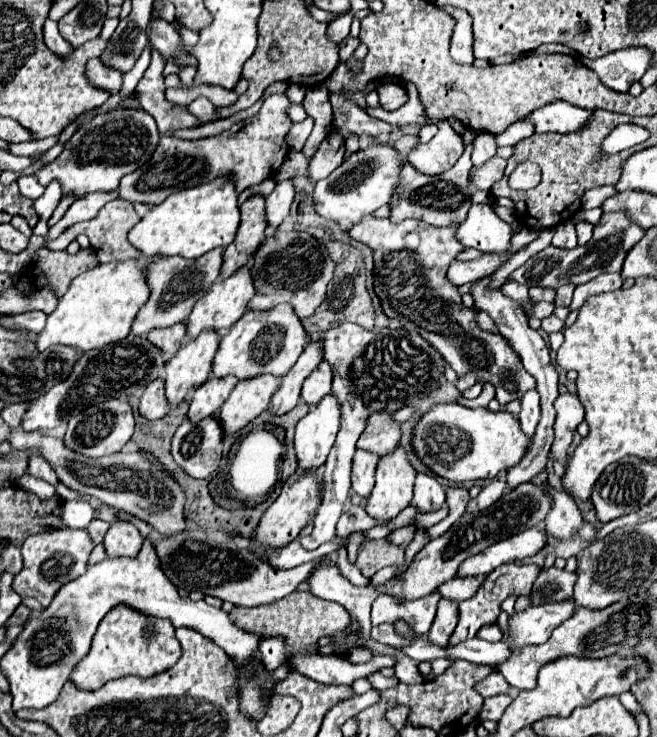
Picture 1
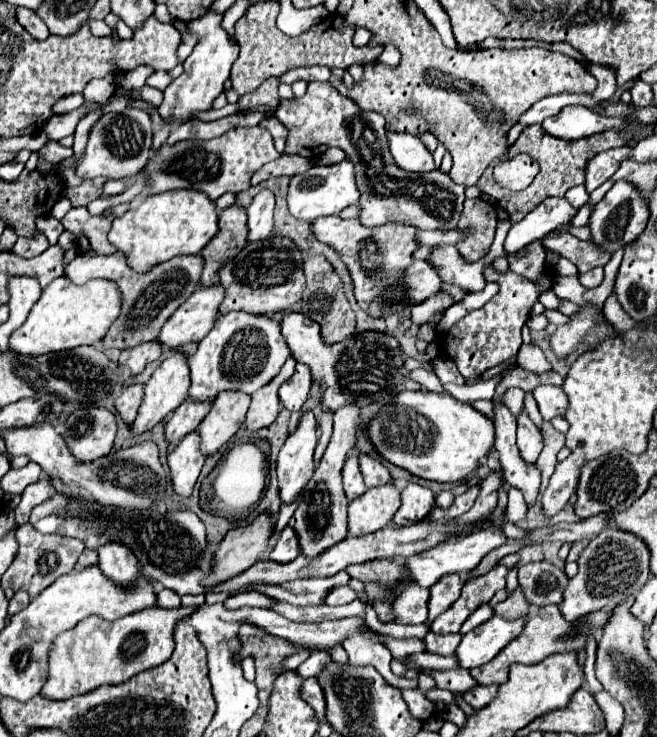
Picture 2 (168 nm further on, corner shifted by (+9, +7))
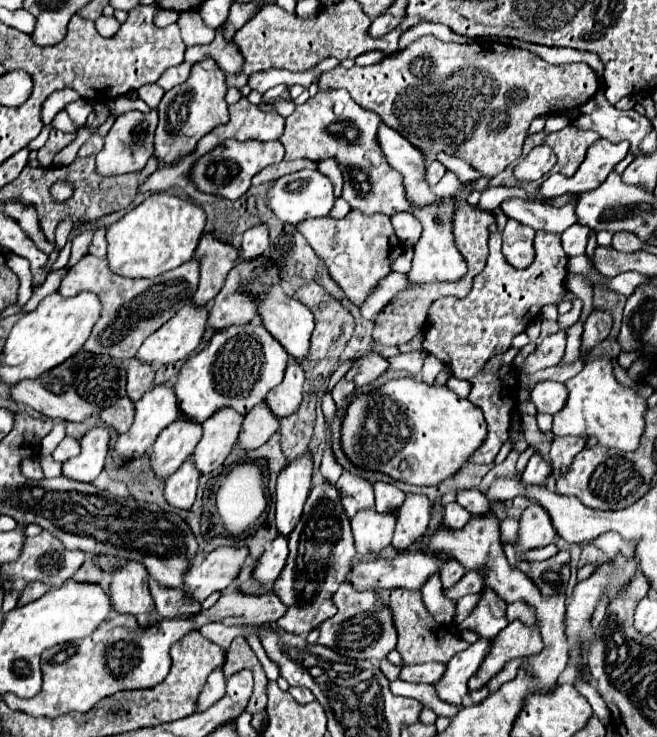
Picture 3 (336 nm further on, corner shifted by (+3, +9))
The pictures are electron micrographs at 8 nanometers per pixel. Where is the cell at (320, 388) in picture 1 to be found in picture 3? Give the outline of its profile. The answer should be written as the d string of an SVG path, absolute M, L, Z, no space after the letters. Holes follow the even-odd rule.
M290 363L286 367L284 381L278 387L274 387L274 391L270 391L266 395L268 409L278 419L292 415L300 407L302 385L304 385L304 371L302 371L302 367L298 367L296 363Z

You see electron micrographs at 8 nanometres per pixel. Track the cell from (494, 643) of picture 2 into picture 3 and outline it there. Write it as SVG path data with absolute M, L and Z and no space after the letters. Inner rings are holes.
M480 639L478 643L470 645L466 651L454 655L454 659L448 661L444 675L440 677L440 681L434 683L440 701L460 707L462 697L468 693L466 683L478 669L478 663L482 663L486 649L490 649L490 639Z

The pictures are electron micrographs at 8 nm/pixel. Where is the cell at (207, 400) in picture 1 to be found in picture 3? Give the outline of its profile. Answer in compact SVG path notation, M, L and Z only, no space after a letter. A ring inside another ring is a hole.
M178 419L166 427L150 451L150 467L162 481L170 477L192 455L202 437L202 427L186 419Z

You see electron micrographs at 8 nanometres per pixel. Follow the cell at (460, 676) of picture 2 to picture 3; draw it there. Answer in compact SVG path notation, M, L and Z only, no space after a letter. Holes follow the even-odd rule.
M420 663L420 665L406 665L400 671L400 679L408 683L434 683L434 679L442 677L446 667L442 663Z

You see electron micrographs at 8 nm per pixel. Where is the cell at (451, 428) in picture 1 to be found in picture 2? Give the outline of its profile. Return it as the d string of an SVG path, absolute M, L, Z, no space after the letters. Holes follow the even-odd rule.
M402 391L390 405L386 405L368 425L370 439L376 451L390 463L410 471L416 477L456 483L464 481L478 469L482 457L494 447L494 421L476 411L470 403L462 403L448 393Z

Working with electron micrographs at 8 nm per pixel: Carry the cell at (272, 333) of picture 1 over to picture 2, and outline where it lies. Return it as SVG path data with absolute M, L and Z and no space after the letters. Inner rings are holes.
M230 311L216 319L214 329L198 343L198 351L188 359L190 365L190 399L214 399L220 391L240 389L246 393L266 385L290 357L290 347L280 333L280 323L266 315Z

